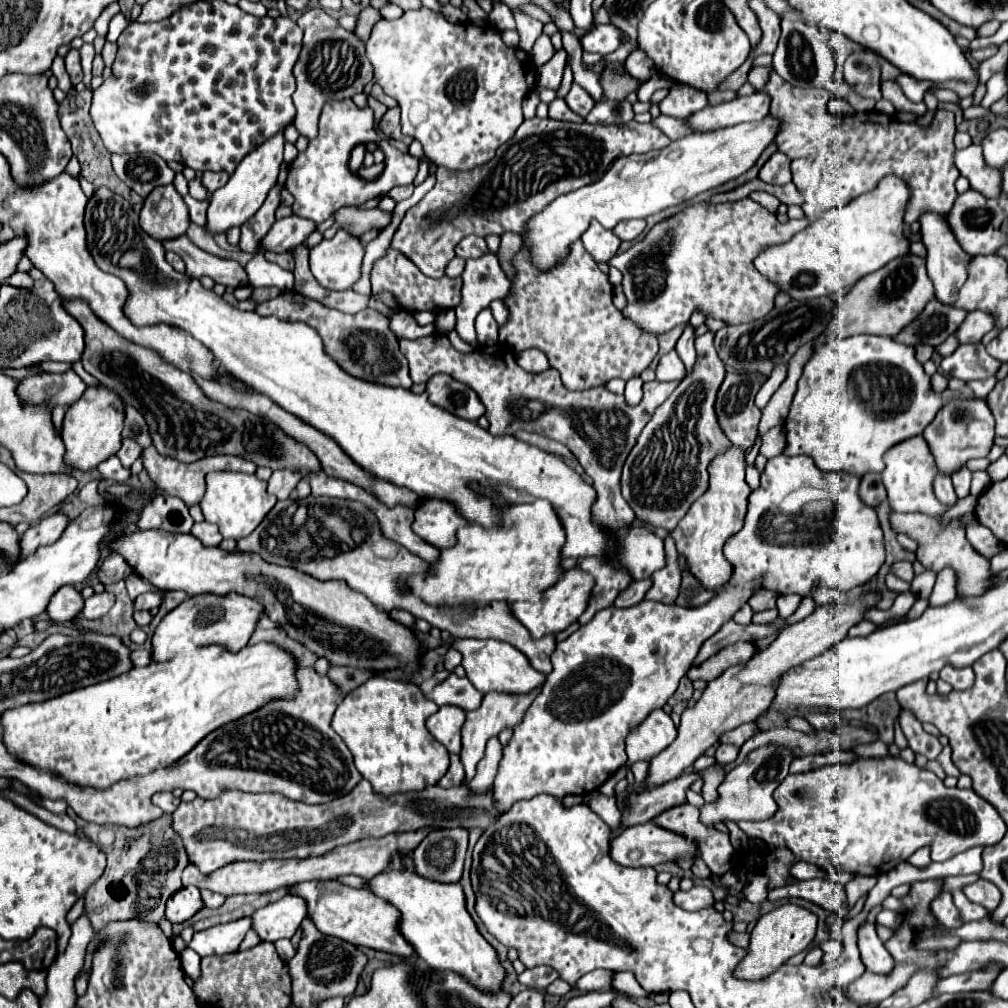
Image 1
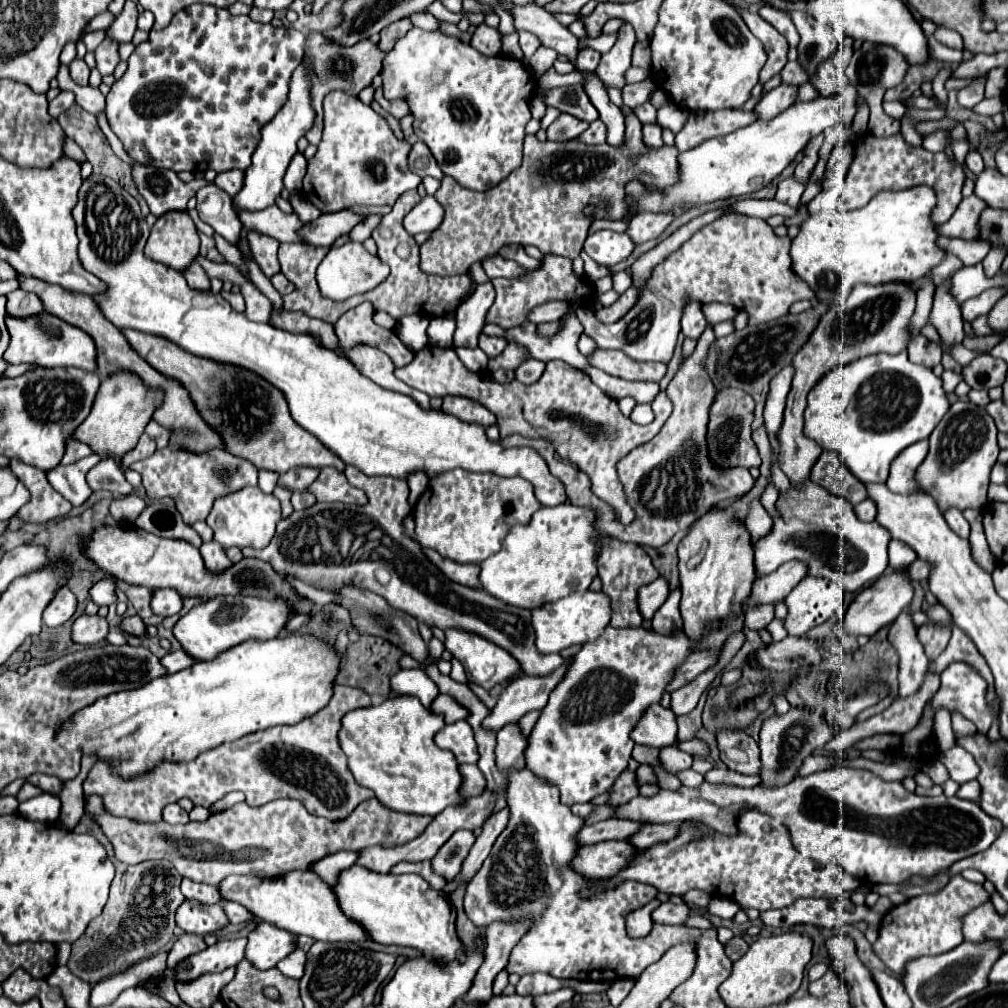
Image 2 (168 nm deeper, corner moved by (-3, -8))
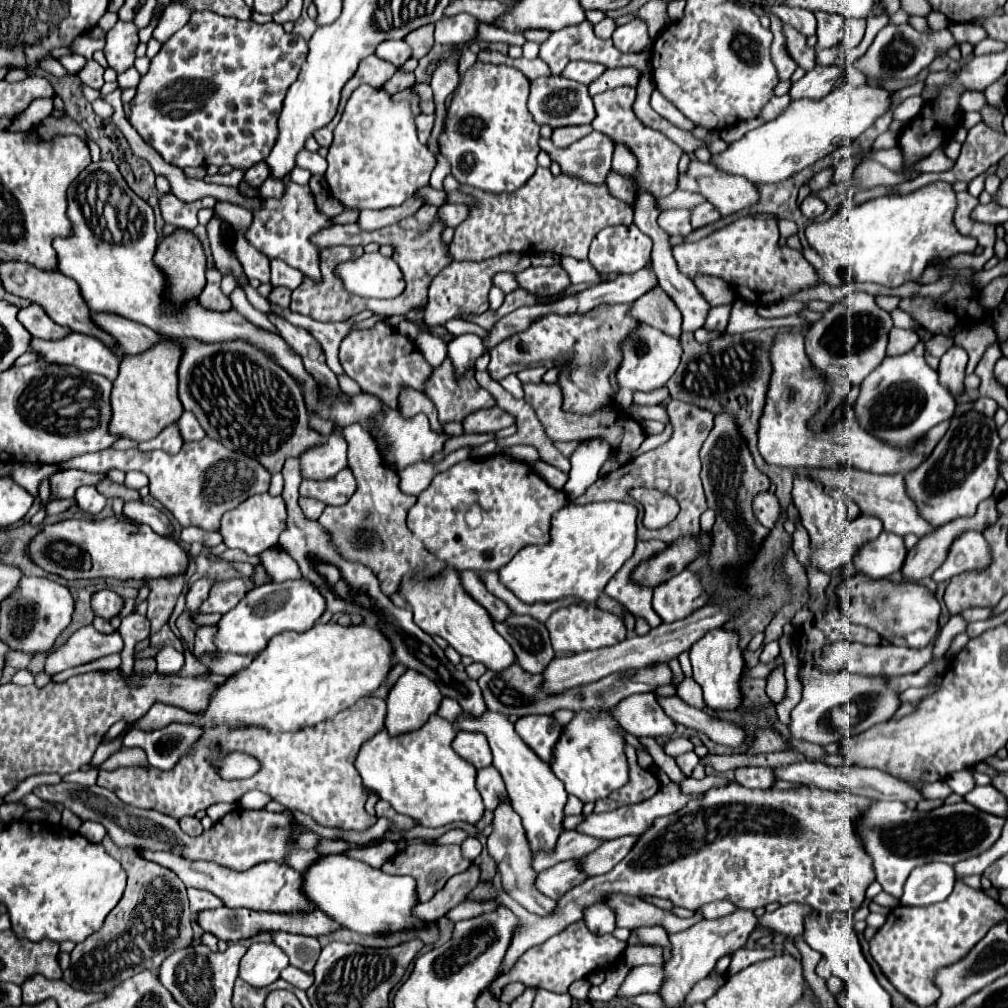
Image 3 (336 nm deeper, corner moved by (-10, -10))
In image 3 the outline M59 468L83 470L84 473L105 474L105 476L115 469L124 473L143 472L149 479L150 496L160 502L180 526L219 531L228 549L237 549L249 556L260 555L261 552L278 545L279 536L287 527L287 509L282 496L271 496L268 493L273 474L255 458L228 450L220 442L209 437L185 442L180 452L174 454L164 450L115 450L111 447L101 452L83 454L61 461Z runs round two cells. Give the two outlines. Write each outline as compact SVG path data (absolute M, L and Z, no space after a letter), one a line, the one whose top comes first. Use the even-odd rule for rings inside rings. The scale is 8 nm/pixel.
M209 437L185 442L180 452L174 454L164 450L115 450L111 447L101 452L61 461L59 468L83 470L84 473L105 476L115 469L124 473L143 472L149 479L150 496L160 502L180 526L214 532L219 531L224 513L234 510L250 496L268 492L273 476L255 458L228 450L220 442Z
M265 492L265 494L250 496L234 510L224 513L219 533L228 549L237 549L249 556L257 556L278 545L279 536L286 527L287 509L282 496L271 496Z

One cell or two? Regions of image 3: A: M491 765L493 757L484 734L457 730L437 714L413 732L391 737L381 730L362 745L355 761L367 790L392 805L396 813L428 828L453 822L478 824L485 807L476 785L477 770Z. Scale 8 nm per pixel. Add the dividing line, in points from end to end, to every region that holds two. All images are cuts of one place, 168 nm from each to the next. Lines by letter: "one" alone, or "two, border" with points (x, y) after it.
A: two, border (457, 730), (451, 746), (477, 769)

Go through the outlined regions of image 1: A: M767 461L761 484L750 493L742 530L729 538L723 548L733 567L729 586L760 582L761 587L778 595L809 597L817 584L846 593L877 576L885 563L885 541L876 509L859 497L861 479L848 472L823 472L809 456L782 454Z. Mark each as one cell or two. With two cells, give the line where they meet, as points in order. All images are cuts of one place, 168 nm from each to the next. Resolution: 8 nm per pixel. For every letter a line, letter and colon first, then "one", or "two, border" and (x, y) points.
A: one

